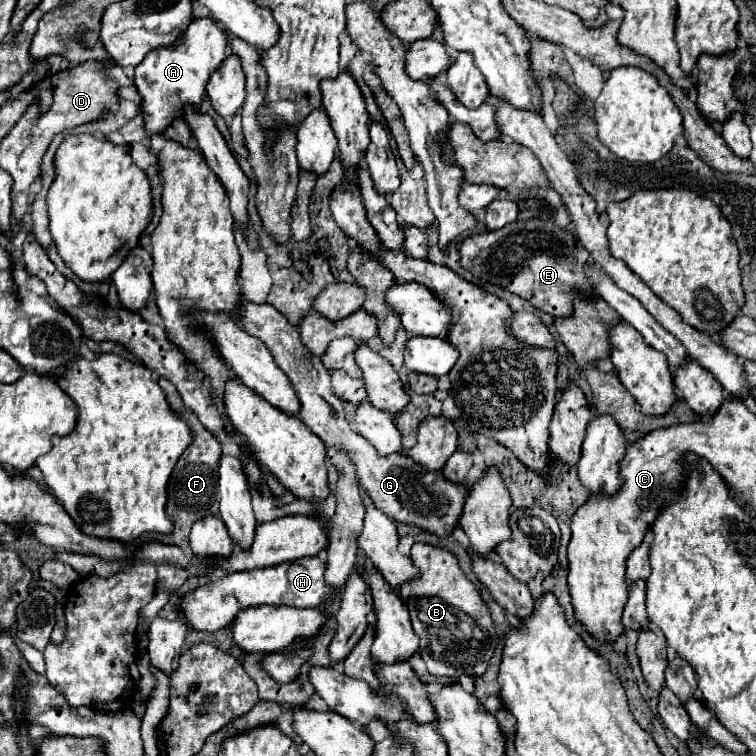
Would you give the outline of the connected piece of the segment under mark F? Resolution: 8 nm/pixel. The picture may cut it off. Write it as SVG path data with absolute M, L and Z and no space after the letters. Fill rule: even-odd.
M159 379L161 389L167 395L167 401L173 405L175 413L191 427L193 441L187 451L179 457L173 475L169 479L169 501L167 501L167 515L169 519L175 521L175 531L171 535L159 535L153 537L155 541L163 541L169 545L179 545L181 549L189 549L189 529L195 521L203 519L207 515L217 515L219 513L219 457L221 457L221 443L205 429L205 425L183 405L183 399L179 399L179 393L175 385L167 379Z

